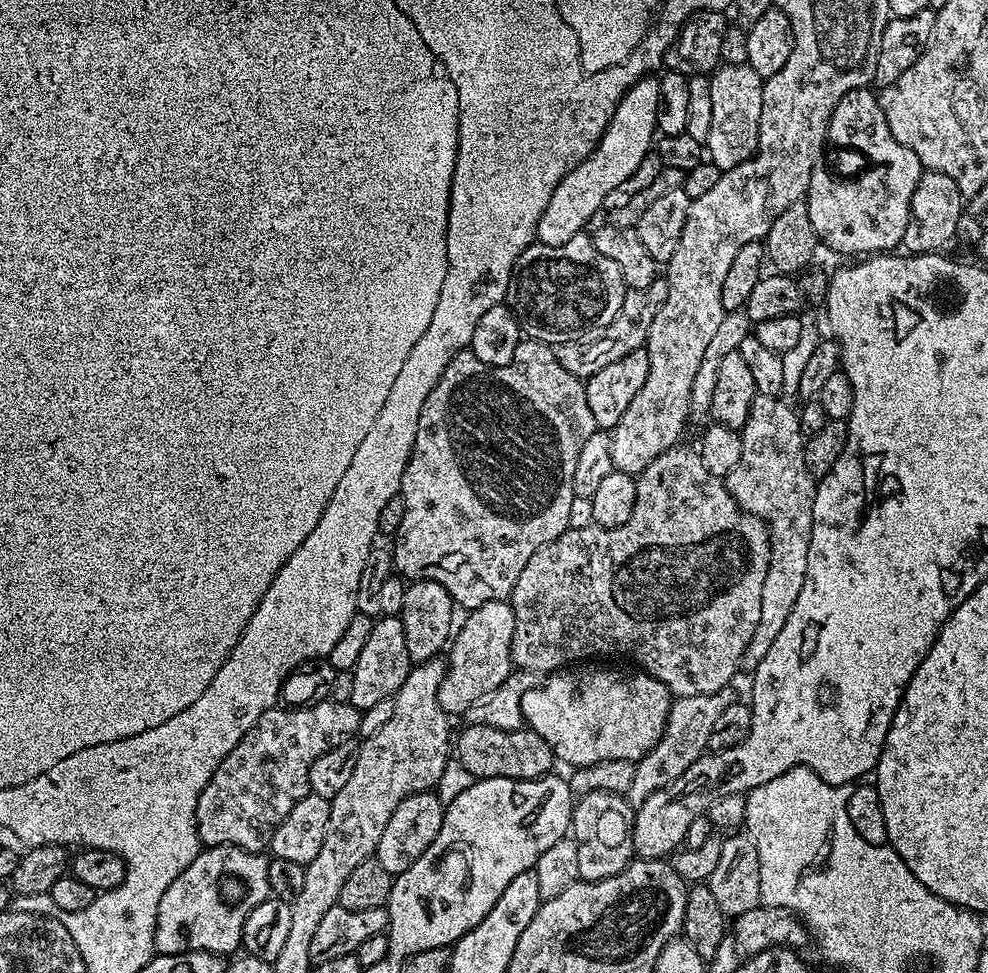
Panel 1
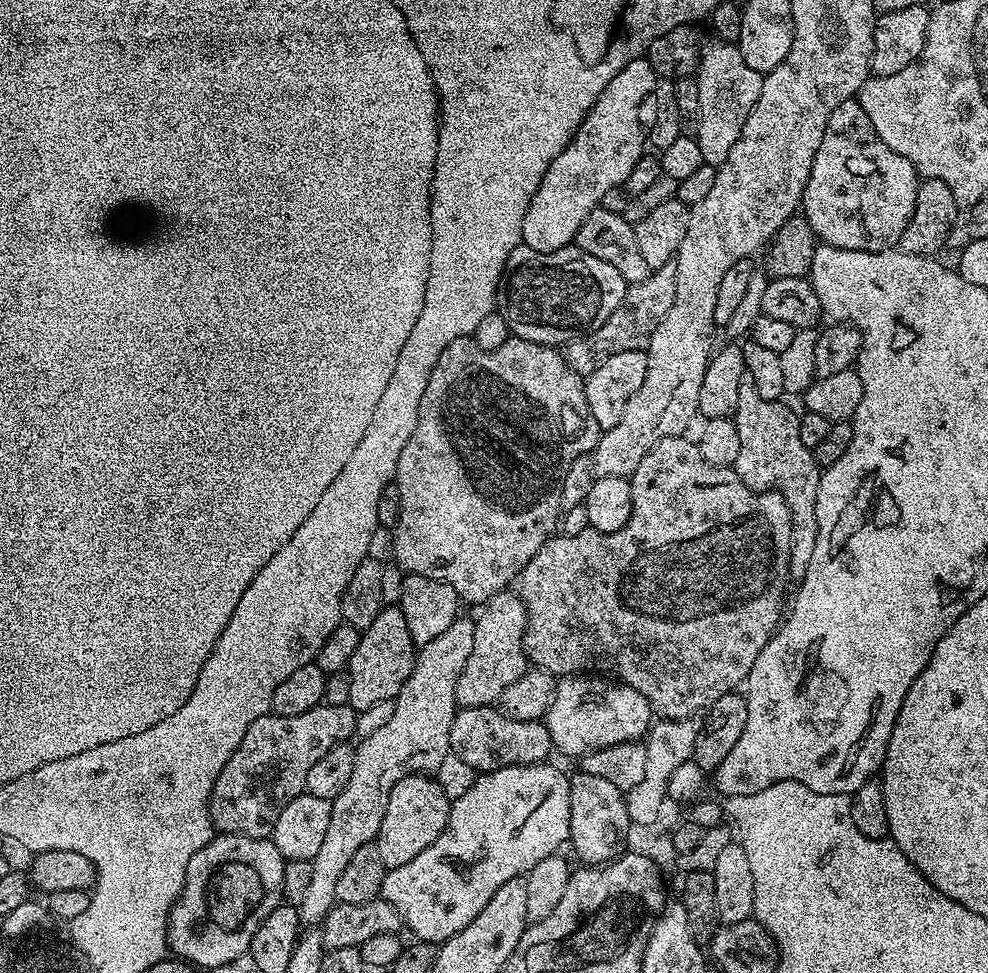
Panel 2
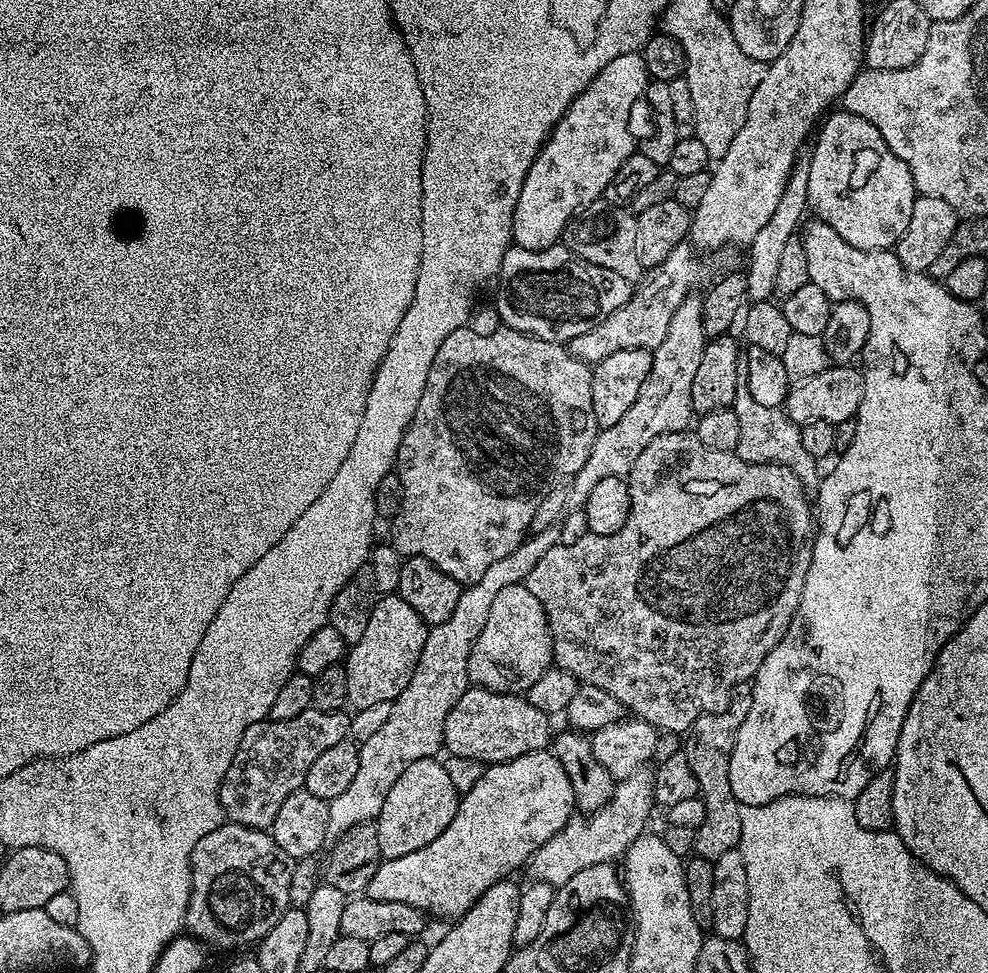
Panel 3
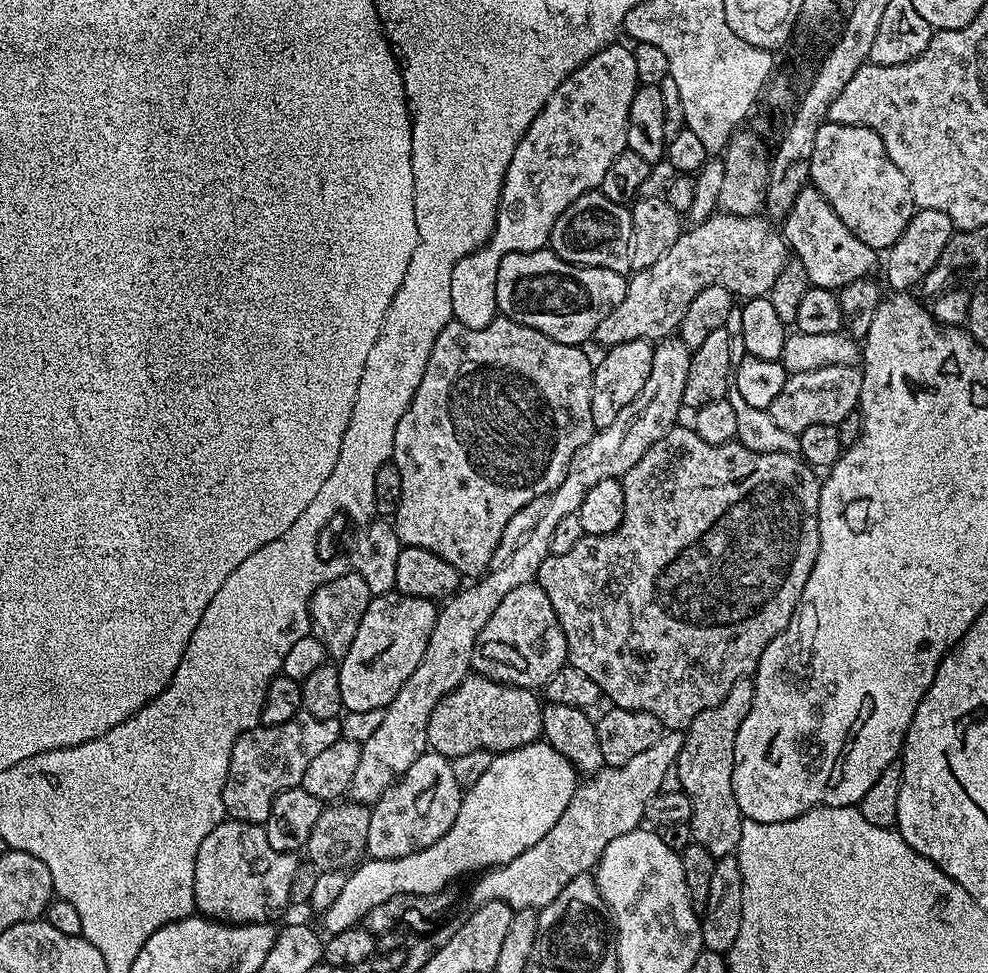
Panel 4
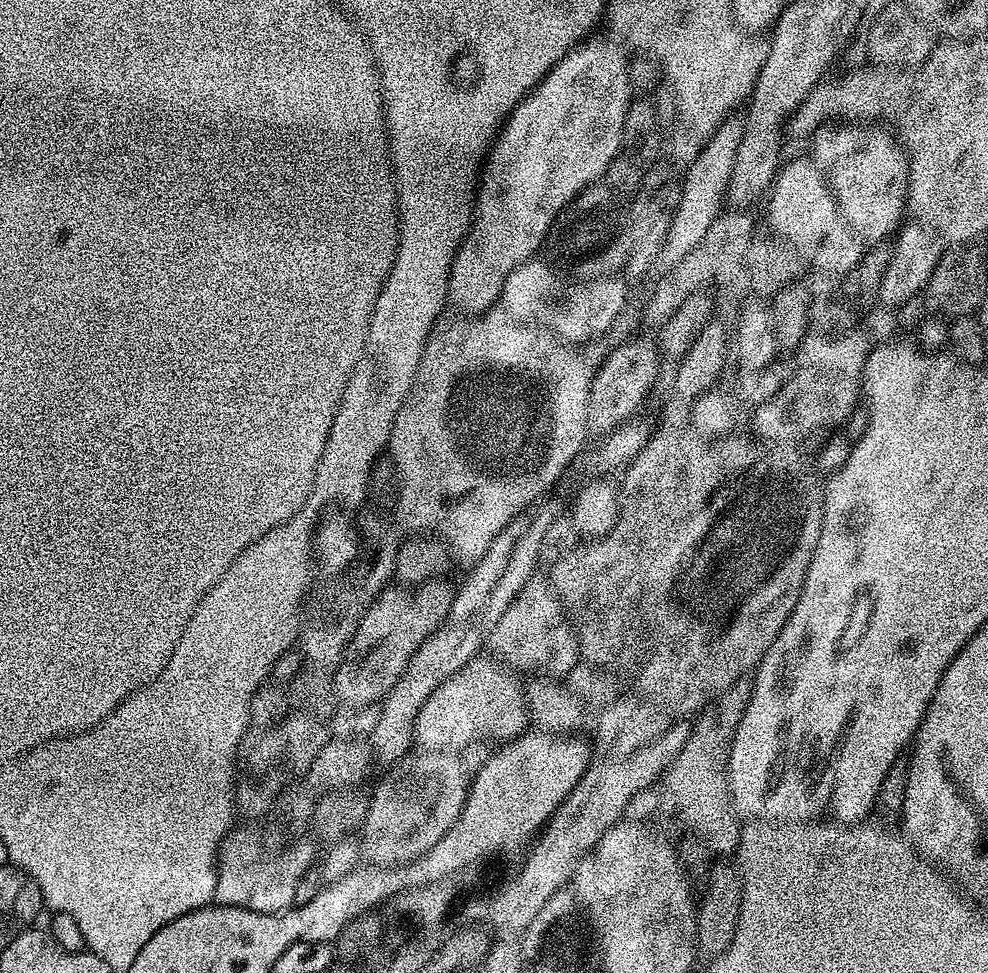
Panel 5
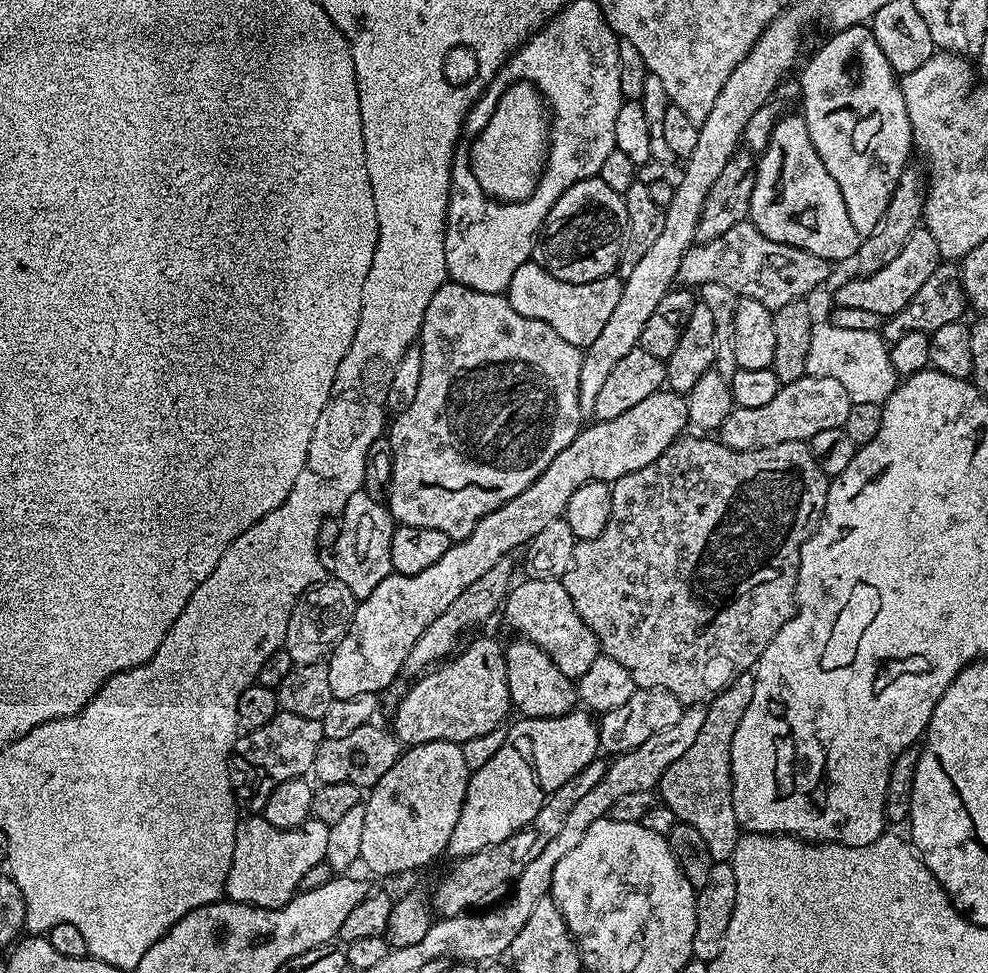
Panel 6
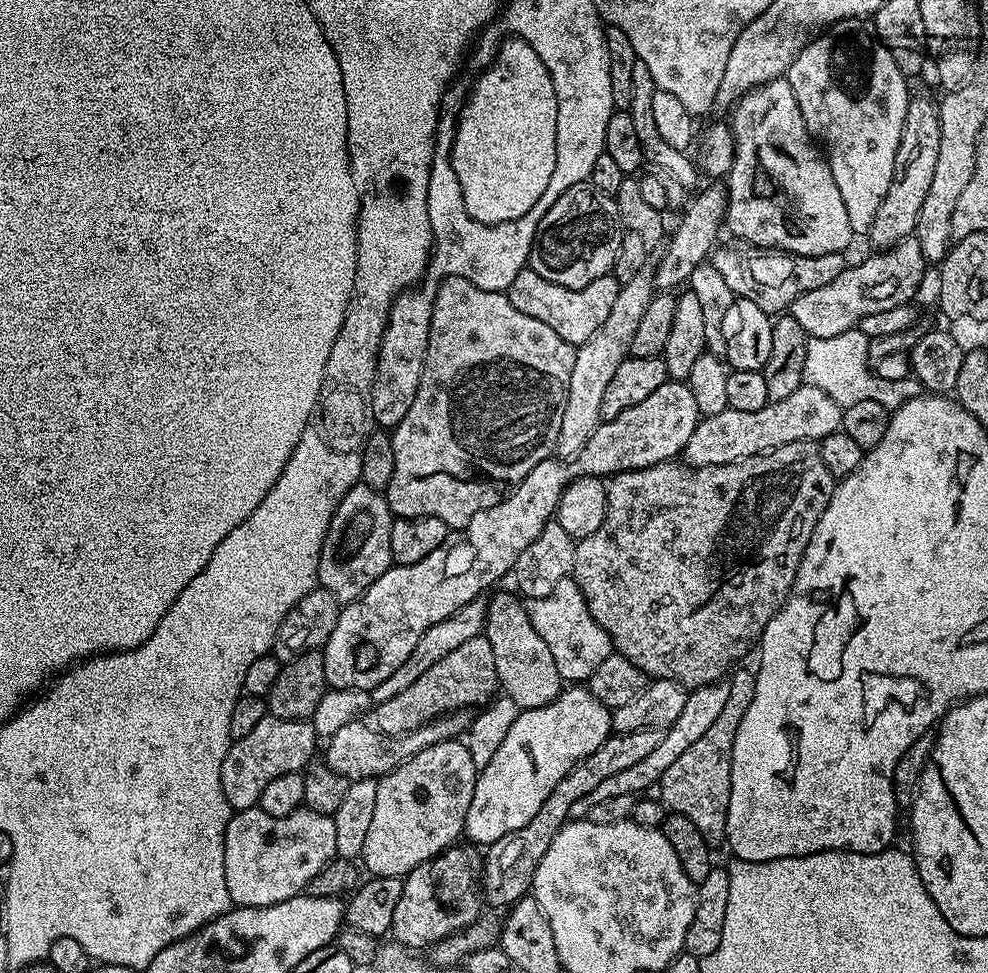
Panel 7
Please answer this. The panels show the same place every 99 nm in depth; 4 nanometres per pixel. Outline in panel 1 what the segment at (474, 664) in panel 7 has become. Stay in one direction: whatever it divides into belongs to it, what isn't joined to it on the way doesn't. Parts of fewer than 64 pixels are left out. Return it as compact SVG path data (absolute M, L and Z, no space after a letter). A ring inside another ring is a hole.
M468 724L459 729L454 740L455 759L470 770L477 780L486 778L514 778L515 780L536 780L553 771L554 757L546 738L534 734L525 726L518 730L498 730L489 724Z

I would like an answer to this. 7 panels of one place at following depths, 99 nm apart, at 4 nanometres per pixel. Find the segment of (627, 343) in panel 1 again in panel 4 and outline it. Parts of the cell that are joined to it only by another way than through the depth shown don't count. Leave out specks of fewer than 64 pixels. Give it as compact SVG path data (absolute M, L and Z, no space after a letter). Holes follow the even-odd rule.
M720 212L691 226L689 232L688 229L681 231L678 242L674 242L654 266L633 271L627 277L626 298L598 322L595 343L609 349L622 342L659 342L671 337L680 327L686 306L690 306L706 286L723 284L736 298L767 296L774 286L774 278L782 274L790 259L790 249L783 235L777 229L775 232L763 215L735 216Z

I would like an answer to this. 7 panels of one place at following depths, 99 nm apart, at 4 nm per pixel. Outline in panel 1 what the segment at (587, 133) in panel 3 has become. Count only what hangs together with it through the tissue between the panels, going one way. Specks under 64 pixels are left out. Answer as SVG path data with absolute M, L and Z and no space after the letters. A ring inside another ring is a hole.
M649 74L634 82L631 90L620 99L606 130L600 135L600 143L585 160L564 175L554 194L550 194L550 202L546 202L542 218L538 218L536 240L539 243L562 246L562 242L570 242L570 238L581 235L587 229L584 227L591 222L592 215L604 208L606 194L610 194L614 186L622 186L622 182L638 170L642 158L649 156L654 148L659 93L659 79Z

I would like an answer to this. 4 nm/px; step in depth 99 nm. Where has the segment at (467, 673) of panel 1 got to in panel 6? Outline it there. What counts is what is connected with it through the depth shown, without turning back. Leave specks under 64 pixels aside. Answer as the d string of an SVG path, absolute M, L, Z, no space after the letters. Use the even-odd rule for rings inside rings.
M524 578L520 585L509 591L504 601L502 617L516 632L521 632L523 639L535 644L546 653L551 660L566 674L566 678L579 680L586 669L594 663L594 658L601 655L600 643L594 638L594 632L574 610L574 602L570 602L570 594L566 594L566 586L560 580L534 580Z

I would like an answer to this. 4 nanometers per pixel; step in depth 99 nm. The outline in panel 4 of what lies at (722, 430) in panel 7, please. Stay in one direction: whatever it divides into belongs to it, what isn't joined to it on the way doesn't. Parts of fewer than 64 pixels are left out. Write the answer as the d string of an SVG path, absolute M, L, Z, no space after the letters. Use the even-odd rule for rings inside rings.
M850 364L822 366L822 370L791 373L786 386L782 386L782 394L778 394L778 398L774 398L768 408L770 418L774 418L774 423L781 430L797 434L806 430L806 426L815 426L822 422L838 425L842 418L846 418L846 414L859 409L863 377L863 371Z

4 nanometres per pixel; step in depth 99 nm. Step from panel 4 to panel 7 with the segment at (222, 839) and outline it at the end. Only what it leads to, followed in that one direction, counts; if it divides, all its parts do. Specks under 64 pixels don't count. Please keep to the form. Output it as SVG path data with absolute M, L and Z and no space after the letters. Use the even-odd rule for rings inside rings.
M259 806L233 811L228 819L224 835L224 865L226 866L226 890L230 890L233 905L242 908L265 908L278 902L286 902L292 896L301 895L307 889L310 878L322 870L336 856L334 846L334 822L331 816L301 806L297 812L274 818Z

